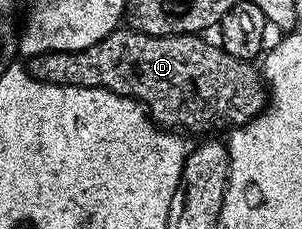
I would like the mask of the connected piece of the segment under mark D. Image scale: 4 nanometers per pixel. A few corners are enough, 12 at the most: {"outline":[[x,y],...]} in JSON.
{"outline":[[118,26],[38,52],[44,84],[107,88],[169,130],[257,116],[256,63],[201,34]]}

